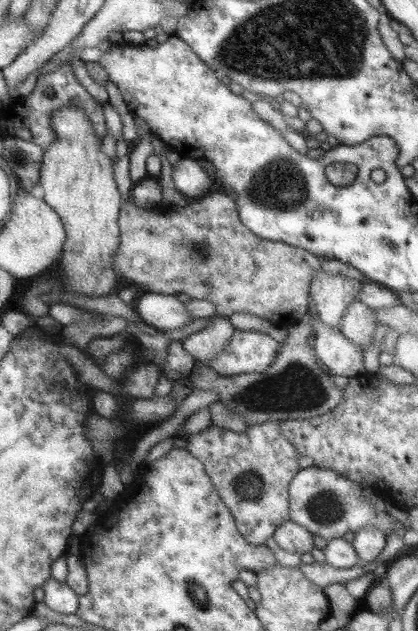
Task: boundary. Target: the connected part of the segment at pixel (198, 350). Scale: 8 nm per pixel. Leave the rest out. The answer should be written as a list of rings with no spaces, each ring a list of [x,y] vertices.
[[[214,314],[204,328],[179,341],[195,362],[208,366],[208,360],[222,351],[222,347],[230,340],[234,329],[227,317]]]

